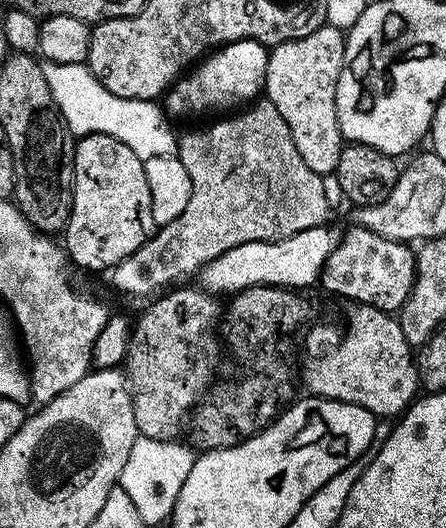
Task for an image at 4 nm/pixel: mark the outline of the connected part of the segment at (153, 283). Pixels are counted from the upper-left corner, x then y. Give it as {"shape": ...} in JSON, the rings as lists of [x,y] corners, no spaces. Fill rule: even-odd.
{"shape":[[[260,98],[251,106],[217,120],[220,120],[217,124],[201,132],[188,132],[179,137],[178,155],[182,166],[186,166],[186,174],[190,174],[190,202],[186,202],[186,210],[182,210],[174,222],[157,227],[151,238],[138,250],[134,250],[130,258],[118,262],[110,269],[112,284],[118,291],[130,292],[134,296],[144,296],[147,292],[156,294],[183,281],[180,280],[183,276],[197,273],[204,265],[226,254],[226,250],[234,246],[242,246],[246,242],[290,238],[302,230],[318,228],[325,223],[324,219],[328,216],[325,177],[310,170],[310,166],[302,162],[302,154],[298,154],[290,126],[286,126],[286,118],[278,114],[278,106],[266,98]]]}

